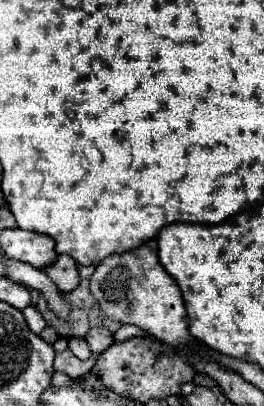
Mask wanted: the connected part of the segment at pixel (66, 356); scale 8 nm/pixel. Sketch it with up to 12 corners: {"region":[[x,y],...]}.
{"region":[[69,349],[55,355],[55,371],[89,373],[95,357],[81,361]]}

